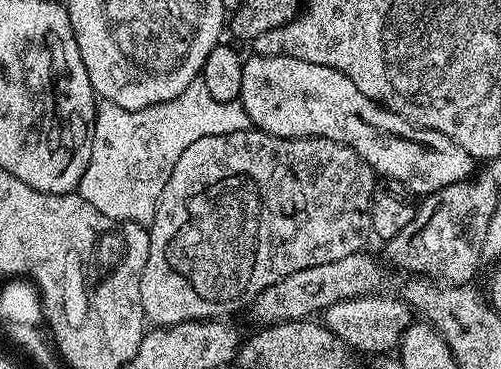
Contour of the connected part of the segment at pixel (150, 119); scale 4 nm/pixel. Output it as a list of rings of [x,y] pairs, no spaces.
[[[202,79],[189,83],[189,87],[185,87],[185,91],[181,91],[181,95],[177,95],[172,101],[150,105],[144,109],[126,109],[117,107],[117,103],[103,101],[95,111],[89,167],[85,167],[85,175],[79,181],[77,192],[85,199],[85,203],[89,203],[109,219],[150,226],[157,211],[157,203],[161,199],[161,191],[165,191],[165,183],[169,183],[169,175],[173,175],[173,167],[177,167],[177,159],[181,159],[185,147],[190,147],[192,143],[197,143],[197,139],[205,139],[209,135],[225,135],[249,128],[252,128],[252,124],[249,115],[245,115],[243,104],[238,100],[221,103],[213,99]]]

